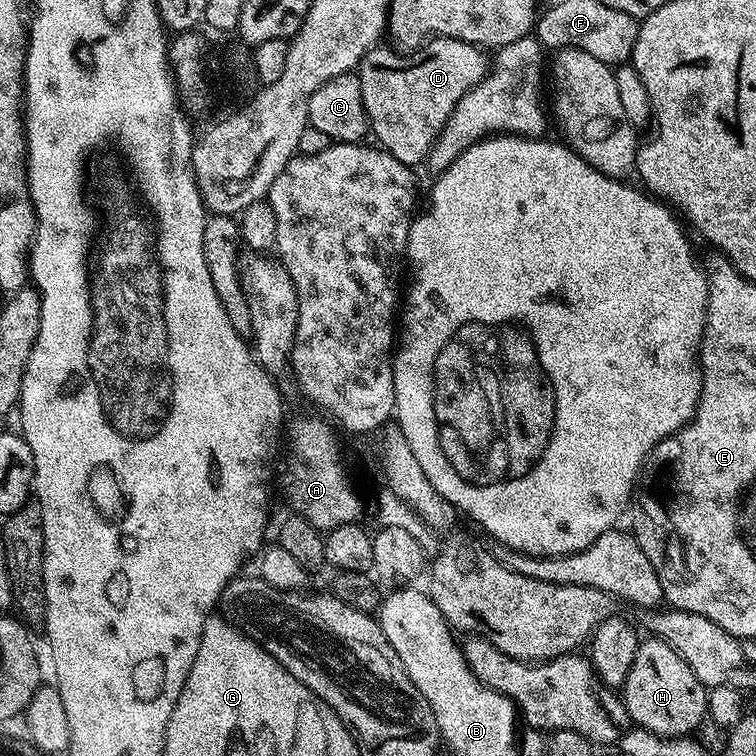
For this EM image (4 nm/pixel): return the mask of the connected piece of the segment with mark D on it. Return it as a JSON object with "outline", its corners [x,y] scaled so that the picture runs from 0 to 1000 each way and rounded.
{"outline":[[[594,48],[567,52],[538,71],[512,62],[495,62],[476,78],[474,99],[487,167],[497,179],[496,189],[526,214],[560,218],[608,131],[646,99],[648,74],[628,58]]]}

